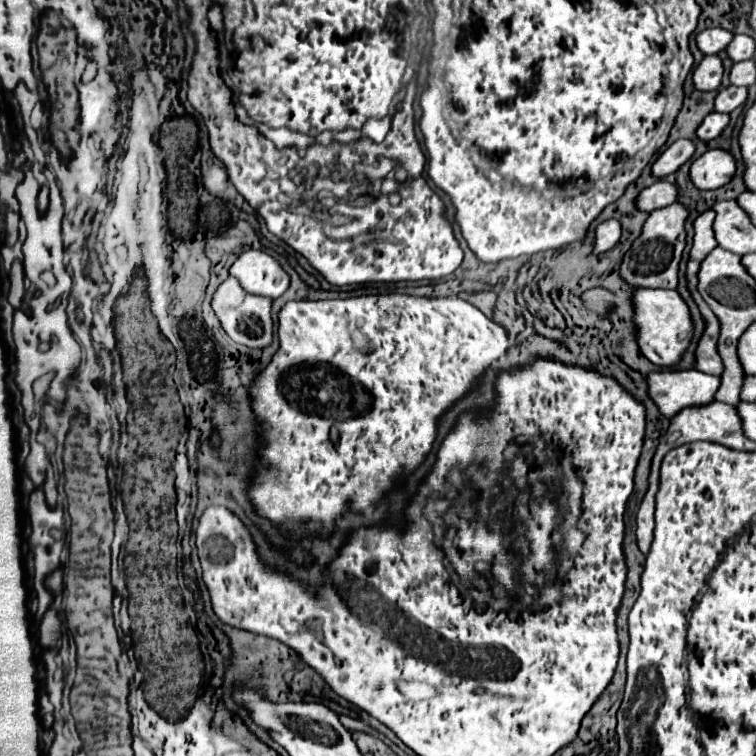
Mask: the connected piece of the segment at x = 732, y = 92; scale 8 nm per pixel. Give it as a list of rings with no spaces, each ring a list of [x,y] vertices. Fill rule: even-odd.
[[[726,87],[722,91],[718,91],[716,95],[716,101],[714,101],[714,111],[720,111],[720,113],[732,113],[736,107],[744,105],[748,97],[748,89],[746,87]]]

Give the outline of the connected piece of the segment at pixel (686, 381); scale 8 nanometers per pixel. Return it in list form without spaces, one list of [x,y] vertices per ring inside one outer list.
[[[688,369],[688,371],[660,371],[660,373],[652,373],[650,375],[648,393],[654,399],[654,403],[658,405],[660,413],[664,417],[672,419],[674,415],[678,415],[678,411],[682,411],[686,407],[702,407],[704,403],[712,403],[718,387],[720,387],[720,377],[706,375],[706,373],[698,371],[698,369]]]

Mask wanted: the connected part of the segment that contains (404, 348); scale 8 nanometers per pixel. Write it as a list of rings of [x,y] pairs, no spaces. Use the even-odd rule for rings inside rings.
[[[396,292],[364,294],[345,299],[290,301],[282,307],[282,311],[278,315],[278,337],[280,337],[278,353],[272,357],[266,371],[262,371],[262,375],[258,375],[258,379],[250,387],[250,393],[254,397],[252,407],[258,415],[258,419],[264,423],[264,431],[266,431],[266,447],[256,457],[258,471],[256,471],[256,481],[252,485],[252,491],[250,491],[250,499],[262,517],[276,521],[282,529],[292,529],[292,535],[288,535],[290,539],[300,539],[302,535],[306,535],[310,531],[326,537],[332,531],[334,519],[338,519],[340,513],[344,513],[348,505],[354,507],[356,511],[362,511],[362,509],[374,505],[382,497],[384,491],[392,489],[394,479],[414,471],[424,461],[424,457],[428,455],[428,451],[432,447],[432,441],[436,435],[436,425],[434,425],[436,415],[446,411],[456,399],[460,399],[466,391],[470,391],[470,387],[476,383],[476,377],[508,349],[506,331],[498,323],[488,319],[482,311],[478,311],[474,305],[470,305],[468,301],[458,299],[458,297],[424,299],[424,297],[410,297],[410,295]],[[284,383],[296,383],[296,385],[292,385],[292,389],[284,389]],[[332,429],[338,431],[338,437],[334,441],[330,439]]]

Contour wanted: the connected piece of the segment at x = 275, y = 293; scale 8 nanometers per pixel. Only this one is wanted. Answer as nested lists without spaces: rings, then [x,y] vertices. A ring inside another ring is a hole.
[[[260,249],[244,251],[230,267],[230,275],[234,275],[252,295],[266,295],[276,299],[290,287],[290,275],[282,269],[280,261],[266,251],[260,253]]]

